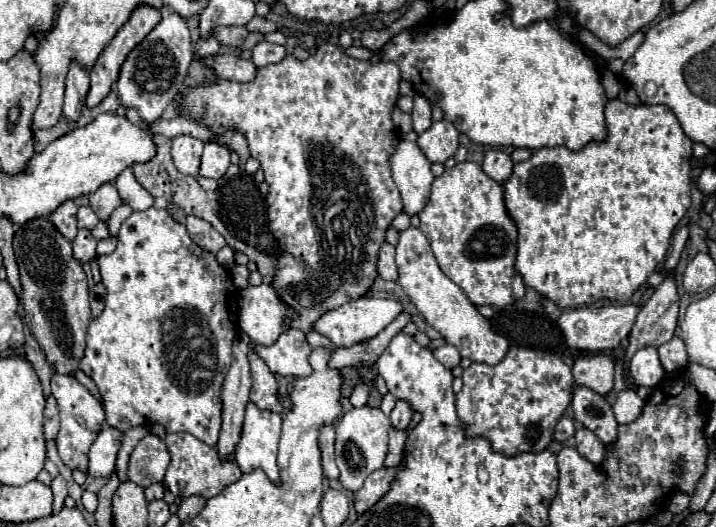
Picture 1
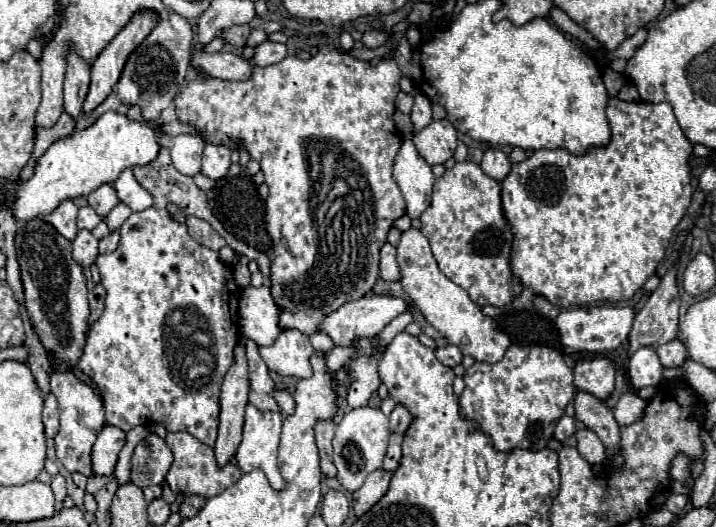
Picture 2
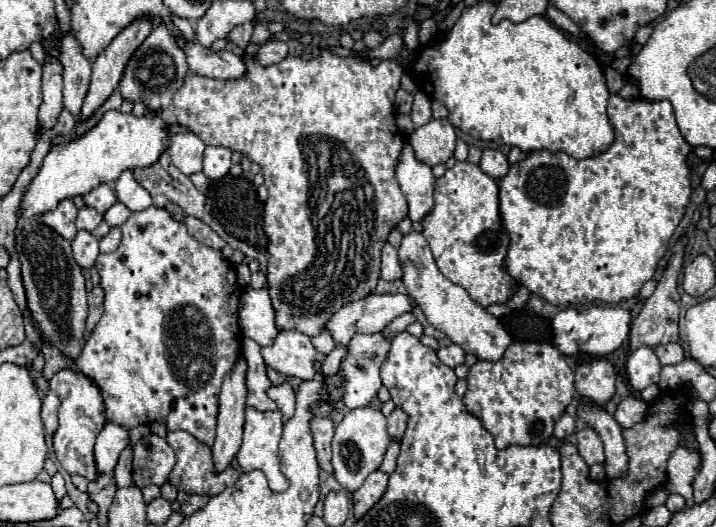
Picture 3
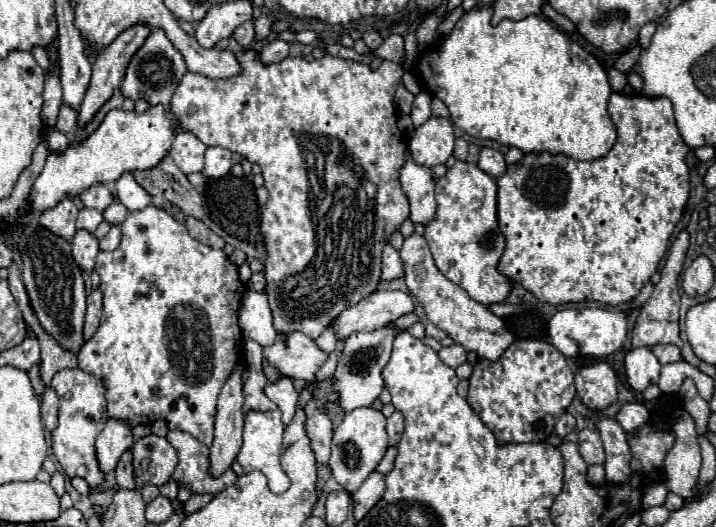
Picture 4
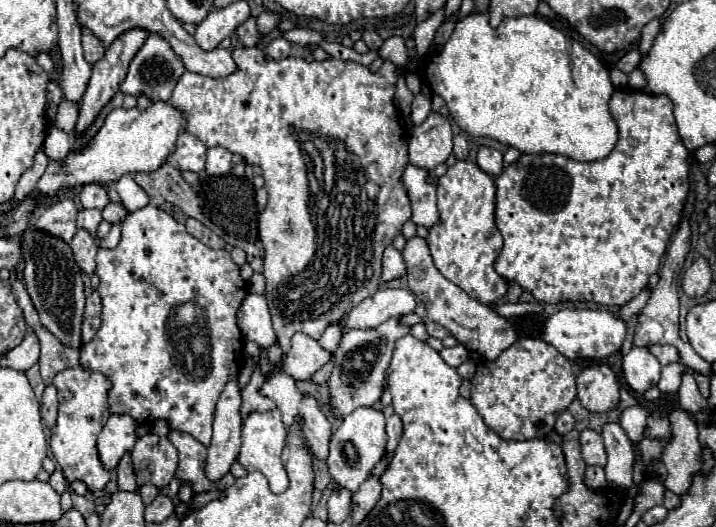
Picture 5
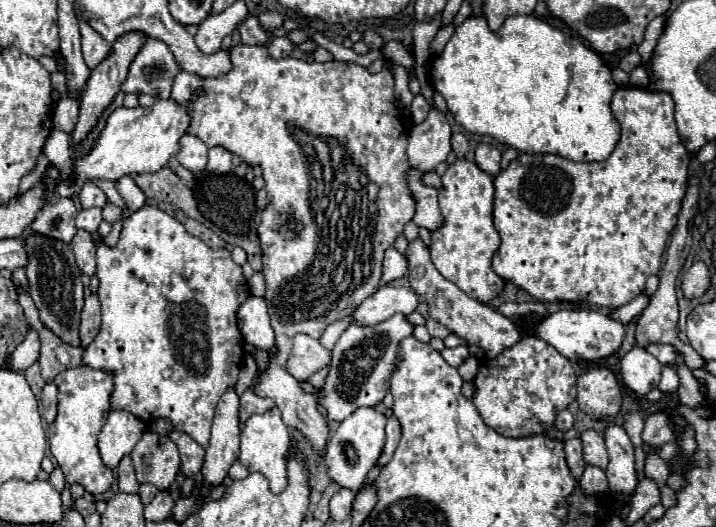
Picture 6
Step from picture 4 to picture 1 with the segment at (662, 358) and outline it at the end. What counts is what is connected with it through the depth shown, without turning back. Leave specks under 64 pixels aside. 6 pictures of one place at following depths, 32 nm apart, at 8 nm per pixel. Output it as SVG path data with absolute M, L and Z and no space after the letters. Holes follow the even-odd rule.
M672 338L670 342L658 346L658 356L660 356L660 362L662 366L668 370L668 372L674 372L674 370L680 370L686 366L688 362L688 354L686 354L686 346L680 338Z

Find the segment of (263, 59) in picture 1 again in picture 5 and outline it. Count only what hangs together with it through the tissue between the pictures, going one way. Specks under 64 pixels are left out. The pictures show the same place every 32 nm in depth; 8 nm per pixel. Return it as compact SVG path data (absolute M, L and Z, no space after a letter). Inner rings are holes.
M276 38L266 46L266 58L270 60L282 60L290 56L290 42L286 38Z

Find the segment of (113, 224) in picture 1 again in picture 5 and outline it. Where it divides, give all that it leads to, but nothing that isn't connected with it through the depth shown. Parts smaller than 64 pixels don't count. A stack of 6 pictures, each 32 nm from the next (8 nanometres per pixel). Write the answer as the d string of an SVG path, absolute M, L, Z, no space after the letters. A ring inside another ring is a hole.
M112 202L102 210L104 220L110 222L110 224L114 224L114 222L122 222L126 214L128 214L128 212L126 212L126 208L124 208L122 204L112 204Z

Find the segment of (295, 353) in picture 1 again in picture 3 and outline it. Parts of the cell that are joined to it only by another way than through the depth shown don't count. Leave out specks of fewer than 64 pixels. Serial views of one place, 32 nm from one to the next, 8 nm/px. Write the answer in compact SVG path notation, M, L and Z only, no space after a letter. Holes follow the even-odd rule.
M298 330L280 332L272 346L262 348L262 356L270 368L300 380L312 380L316 374L314 364L324 362L326 358L326 354L318 352L312 340Z

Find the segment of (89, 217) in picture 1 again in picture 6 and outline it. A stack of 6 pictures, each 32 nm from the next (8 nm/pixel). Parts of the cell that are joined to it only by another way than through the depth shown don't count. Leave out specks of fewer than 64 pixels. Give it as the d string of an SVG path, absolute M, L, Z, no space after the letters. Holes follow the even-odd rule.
M84 208L76 216L76 228L82 228L86 232L96 232L102 222L102 210L100 208Z

